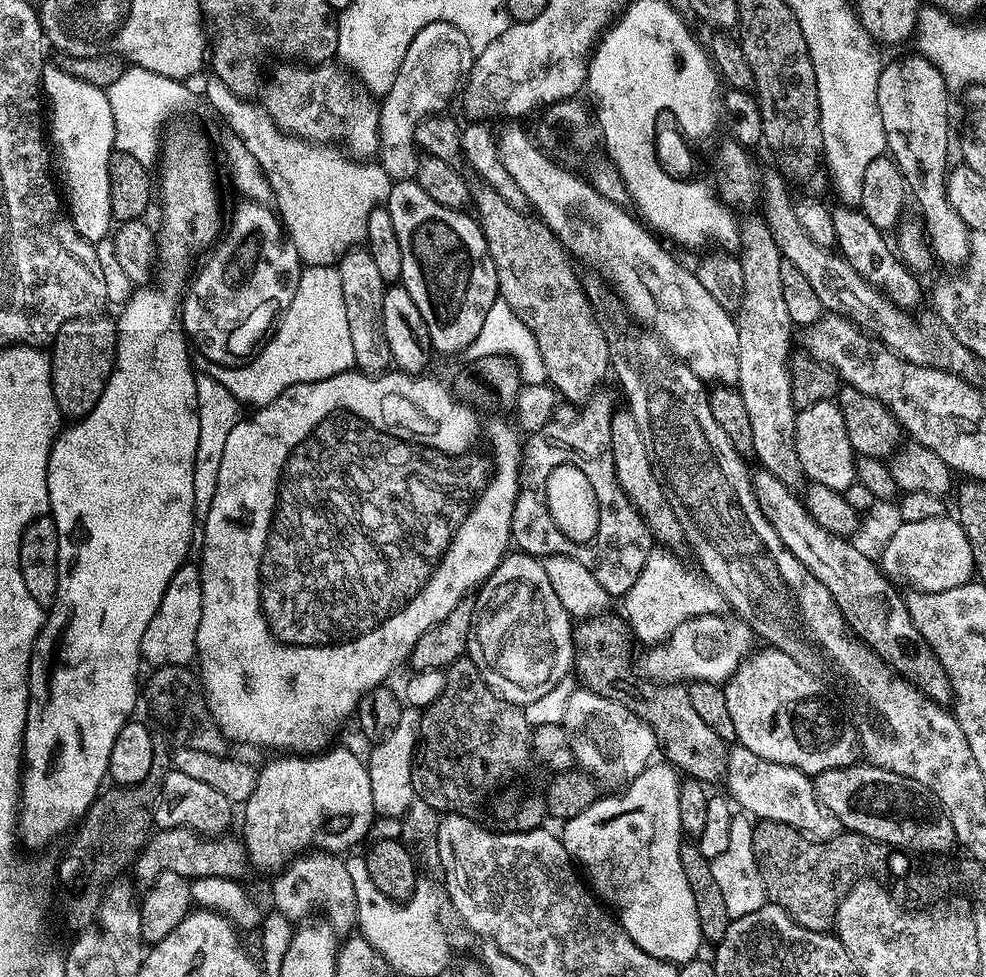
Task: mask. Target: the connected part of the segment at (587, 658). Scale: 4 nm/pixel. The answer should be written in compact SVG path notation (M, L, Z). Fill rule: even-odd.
M608 615L589 616L573 627L575 679L587 691L617 700L626 710L642 718L642 722L654 730L662 756L664 752L663 759L685 777L705 782L723 781L728 768L729 745L718 738L718 734L702 722L702 714L697 714L694 706L690 706L690 694L683 683L657 682L647 675L639 676L632 669L633 632L623 615Z

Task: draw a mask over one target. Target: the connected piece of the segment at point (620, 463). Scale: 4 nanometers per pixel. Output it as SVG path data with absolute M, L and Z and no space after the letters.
M617 411L610 422L610 446L614 462L614 478L619 481L620 488L635 505L641 518L648 523L648 531L653 537L663 532L680 532L680 523L676 521L674 510L664 493L664 487L656 479L650 458L646 454L646 442L642 442L642 430L638 430L638 422L634 422L631 412Z

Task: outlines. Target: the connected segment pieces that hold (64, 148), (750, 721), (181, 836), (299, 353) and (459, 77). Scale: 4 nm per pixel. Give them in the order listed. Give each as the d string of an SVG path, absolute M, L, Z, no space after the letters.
M48 66L44 70L42 92L46 97L46 104L52 107L50 112L50 144L54 149L54 160L60 163L59 183L62 185L62 196L66 201L68 217L82 238L92 244L107 237L113 231L114 221L110 210L110 158L116 143L114 142L114 114L110 114L110 102L105 89L90 86L90 82L82 82L82 78L74 78L66 74L58 66Z
M762 648L761 652L756 650L745 656L723 685L739 747L758 754L758 758L796 768L813 778L826 770L838 768L838 762L842 762L842 768L848 767L853 761L850 759L850 744L840 744L840 720L820 720L814 675L778 649Z
M161 828L153 831L148 845L136 857L134 873L141 889L146 890L163 872L177 872L185 878L213 876L243 881L243 876L250 872L248 851L239 839L231 840L231 835L219 838L205 838L191 828Z
M305 267L300 273L298 290L294 294L290 306L285 308L279 317L270 339L251 359L241 364L244 365L236 368L237 366L209 363L206 372L207 375L214 378L214 382L222 382L222 386L226 386L226 390L230 390L230 394L234 394L234 398L244 406L248 406L248 404L263 406L274 402L274 398L278 398L278 394L282 394L295 384L318 382L343 372L353 371L356 368L354 342L350 342L350 322L346 322L346 298L342 298L342 278L339 267Z
M430 22L410 42L410 50L406 50L406 58L402 58L402 66L398 66L398 74L394 78L394 86L379 101L380 106L380 143L378 149L378 163L386 170L393 182L398 180L415 180L418 170L418 147L416 145L416 127L423 120L428 119L433 114L440 114L445 111L448 99L452 95L461 91L465 83L468 72L472 68L474 53L470 50L470 42L466 42L466 34L458 30L450 22Z

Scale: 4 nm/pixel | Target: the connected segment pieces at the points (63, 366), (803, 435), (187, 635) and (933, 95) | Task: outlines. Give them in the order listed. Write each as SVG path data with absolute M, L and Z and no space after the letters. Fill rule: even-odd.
M100 318L71 320L55 329L51 337L52 389L61 417L79 418L90 414L90 410L98 406L98 398L102 398L112 367L116 364L117 321L96 319Z
M827 400L809 408L801 408L796 414L794 446L798 454L801 473L811 483L830 486L830 490L843 492L857 483L856 458L858 453L852 449L850 434L846 434L846 421L842 418L839 403Z
M186 562L170 578L166 594L158 606L158 614L150 618L146 634L142 634L140 654L145 665L164 668L168 664L191 665L196 660L198 622L202 622L202 578L195 563Z
M911 54L881 67L878 80L878 106L886 132L887 151L897 163L906 182L911 199L914 198L922 214L922 226L933 255L940 261L961 263L969 252L967 224L949 204L947 195L948 164L948 95L950 89L941 72L924 56Z

